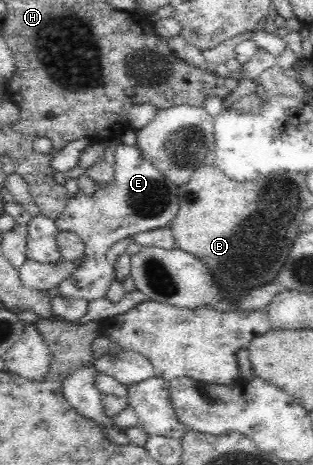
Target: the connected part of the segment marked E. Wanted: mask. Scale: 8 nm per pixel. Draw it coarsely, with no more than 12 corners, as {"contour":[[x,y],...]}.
{"contour":[[119,139],[114,182],[72,196],[54,220],[84,243],[57,286],[104,298],[122,238],[169,227],[179,187]]}

